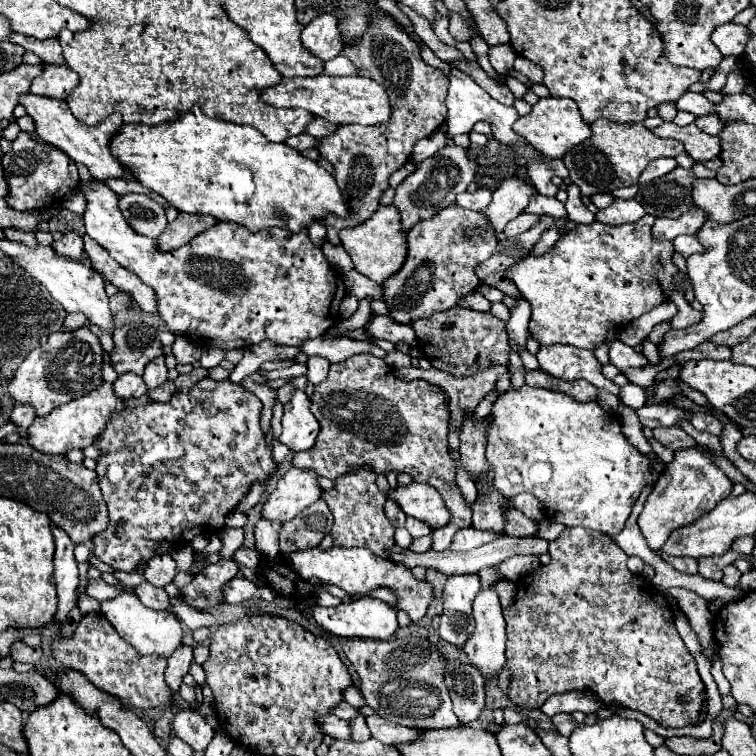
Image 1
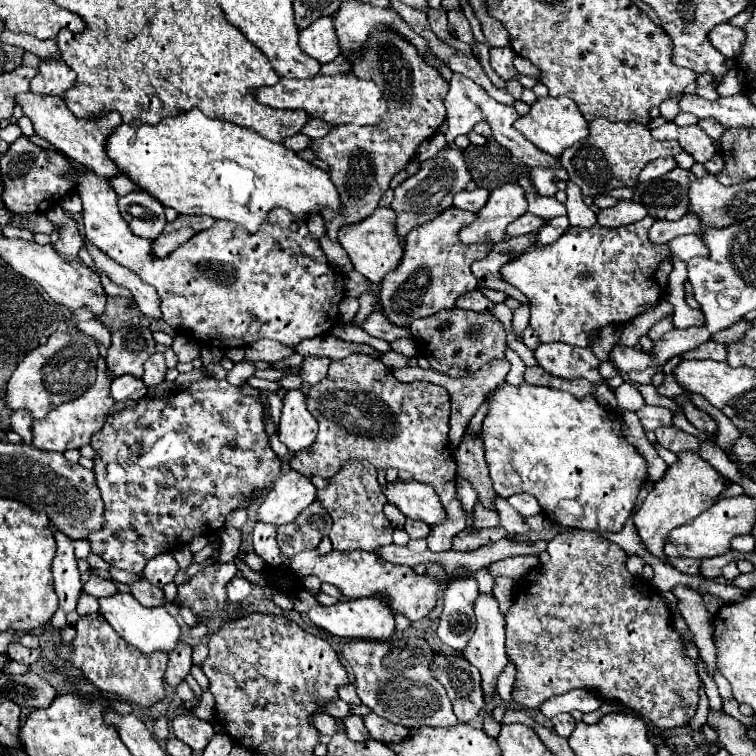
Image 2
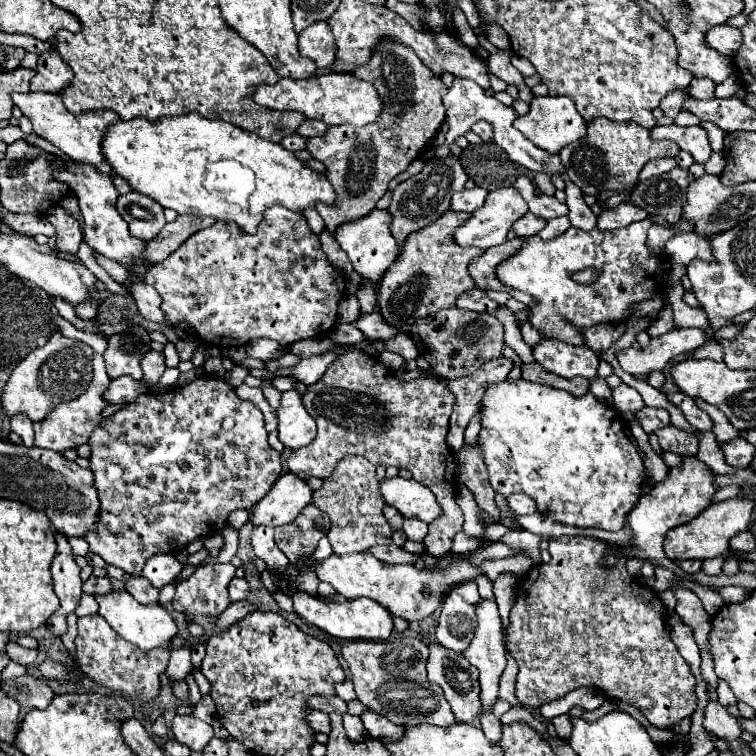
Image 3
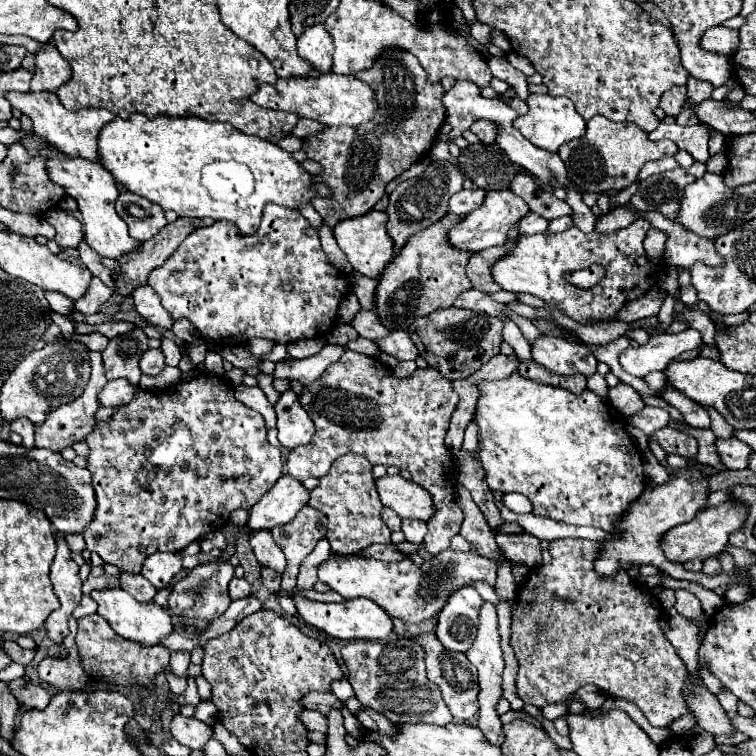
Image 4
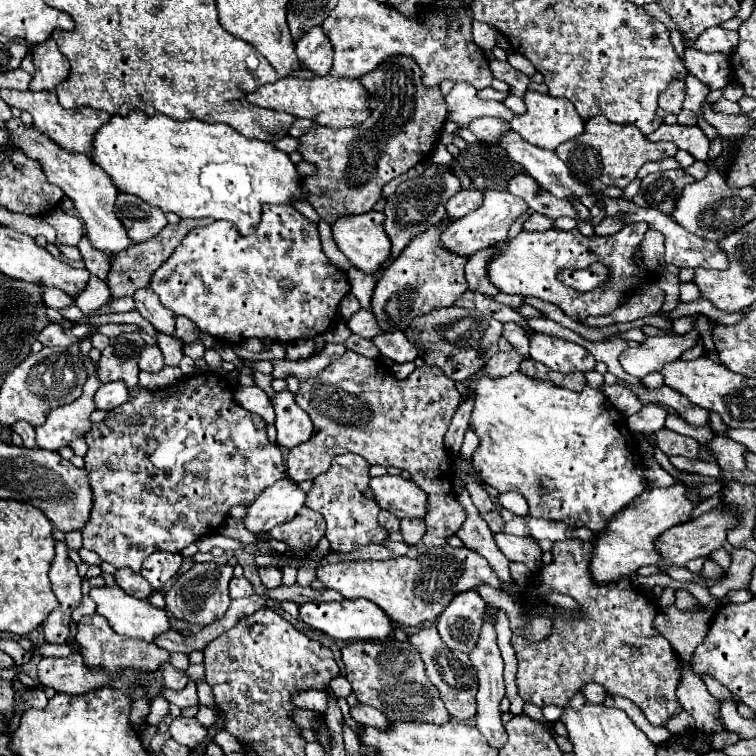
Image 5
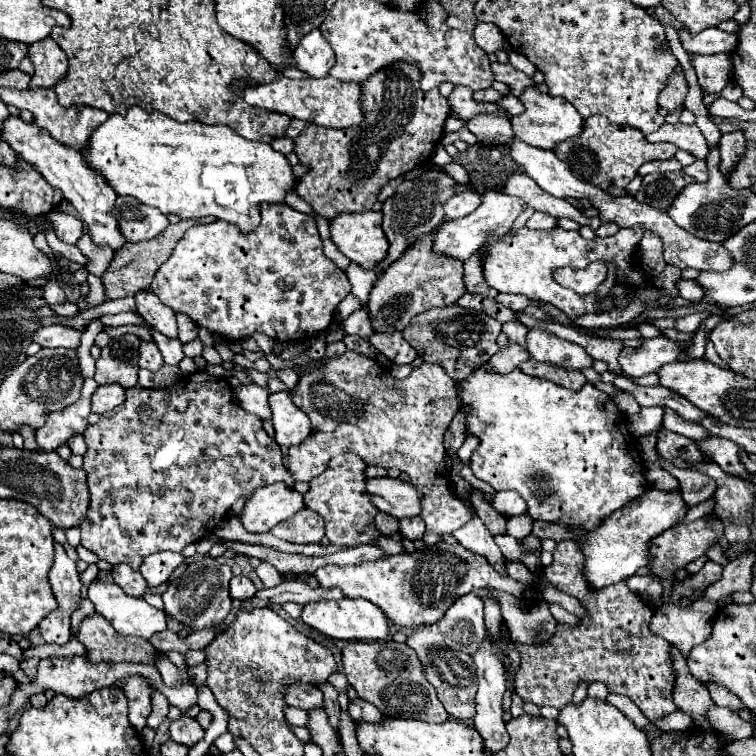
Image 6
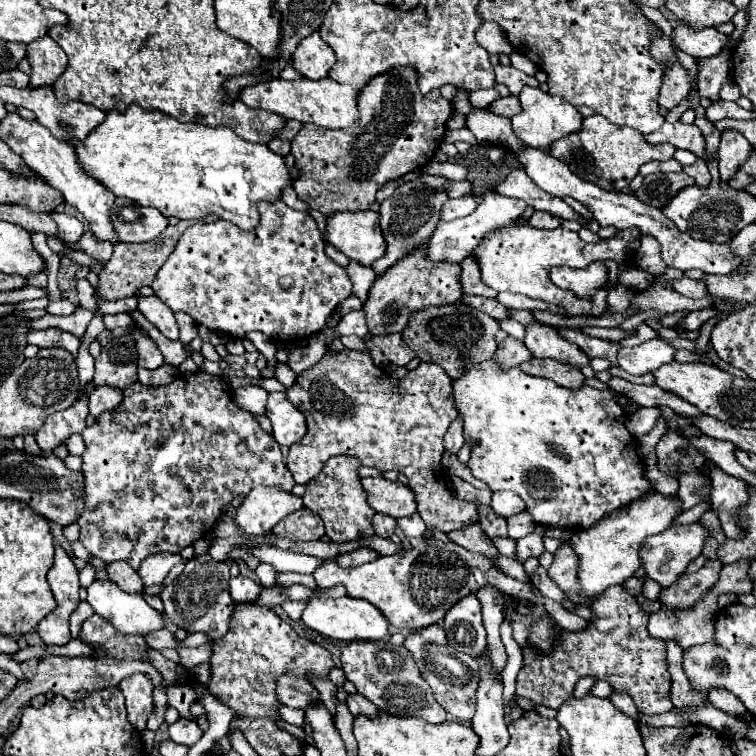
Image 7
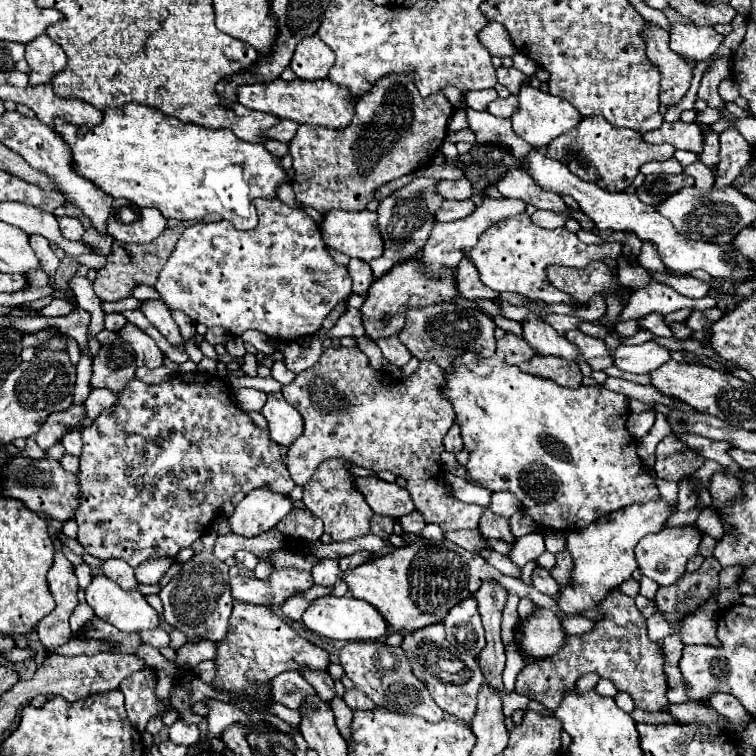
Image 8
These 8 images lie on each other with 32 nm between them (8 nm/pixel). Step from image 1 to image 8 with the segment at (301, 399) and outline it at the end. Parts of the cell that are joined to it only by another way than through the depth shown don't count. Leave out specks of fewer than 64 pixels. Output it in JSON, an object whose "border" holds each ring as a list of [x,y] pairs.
{"border":[[[280,392],[268,394],[268,402],[262,408],[262,416],[268,420],[270,438],[282,446],[290,446],[304,434],[304,418],[292,404],[284,400]]]}

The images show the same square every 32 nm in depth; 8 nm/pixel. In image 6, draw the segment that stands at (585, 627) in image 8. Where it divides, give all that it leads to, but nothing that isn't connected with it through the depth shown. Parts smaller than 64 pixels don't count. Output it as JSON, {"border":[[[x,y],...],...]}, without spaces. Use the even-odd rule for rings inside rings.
{"border":[[[446,542],[440,544],[440,548],[422,546],[422,550],[416,554],[398,554],[398,556],[388,556],[384,560],[362,562],[356,566],[336,566],[336,564],[324,566],[314,572],[314,578],[322,584],[322,588],[340,588],[346,598],[370,600],[388,616],[390,622],[394,622],[400,628],[416,628],[416,626],[424,626],[424,624],[434,624],[440,620],[440,616],[444,616],[444,612],[448,610],[448,604],[452,604],[452,600],[456,600],[456,596],[464,596],[464,592],[478,592],[484,586],[490,586],[490,588],[500,586],[501,588],[496,590],[505,591],[516,598],[531,600],[535,597],[530,587],[524,586],[510,577],[498,576],[490,568],[490,564],[486,562],[484,556],[470,552],[460,544],[446,544]],[[552,604],[550,606],[550,612],[552,612],[552,616],[558,620],[558,622],[564,622],[564,624],[578,624],[580,622],[580,618],[578,616],[572,616],[570,612],[566,612],[562,606],[558,606],[558,604]]]}

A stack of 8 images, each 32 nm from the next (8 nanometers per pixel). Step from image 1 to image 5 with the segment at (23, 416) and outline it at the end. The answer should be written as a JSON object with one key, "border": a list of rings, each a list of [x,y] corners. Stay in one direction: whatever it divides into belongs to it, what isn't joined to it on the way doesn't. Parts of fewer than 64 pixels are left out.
{"border":[[[18,420],[16,424],[12,424],[12,430],[22,436],[26,448],[36,448],[36,442],[34,442],[34,426],[30,426],[24,420]]]}

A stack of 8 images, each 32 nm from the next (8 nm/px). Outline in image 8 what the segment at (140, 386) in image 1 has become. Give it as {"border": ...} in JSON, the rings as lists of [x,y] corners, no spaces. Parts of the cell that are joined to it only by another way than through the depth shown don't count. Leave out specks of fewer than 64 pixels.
{"border":[[[94,388],[94,390],[90,390],[90,396],[84,402],[86,412],[88,412],[86,416],[94,420],[102,410],[114,408],[116,402],[118,402],[118,394],[112,392],[110,388]]]}

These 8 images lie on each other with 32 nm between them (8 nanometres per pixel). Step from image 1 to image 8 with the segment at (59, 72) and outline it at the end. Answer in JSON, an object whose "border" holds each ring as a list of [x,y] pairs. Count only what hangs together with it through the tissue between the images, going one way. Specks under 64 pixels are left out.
{"border":[[[46,34],[26,44],[26,62],[30,66],[30,86],[50,84],[56,72],[66,68],[66,54]]]}

